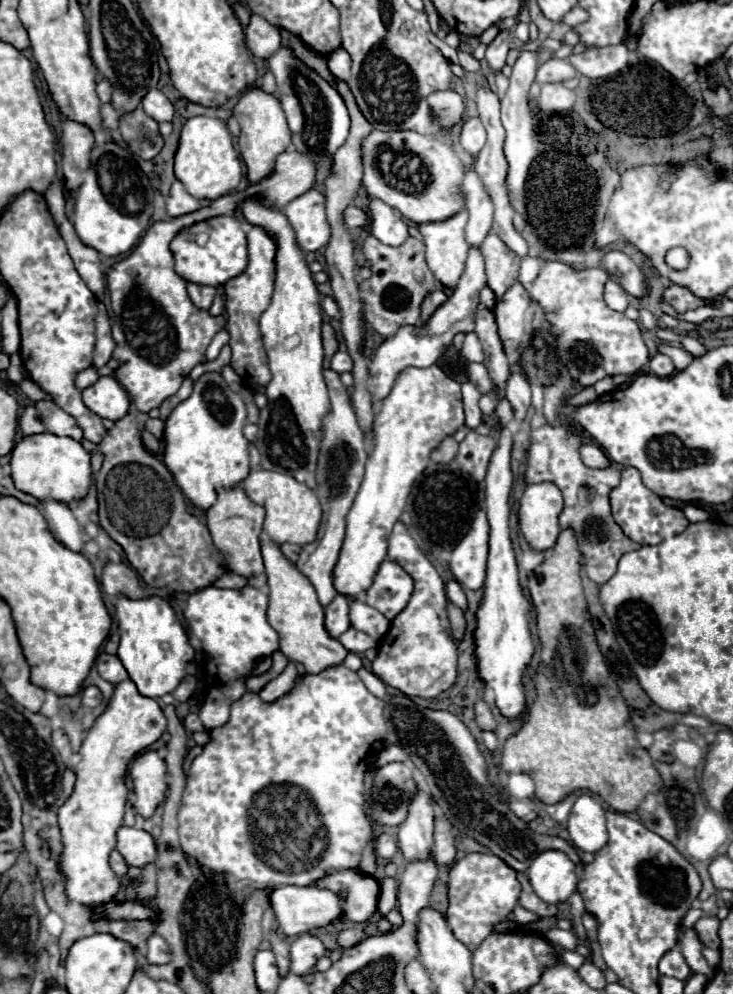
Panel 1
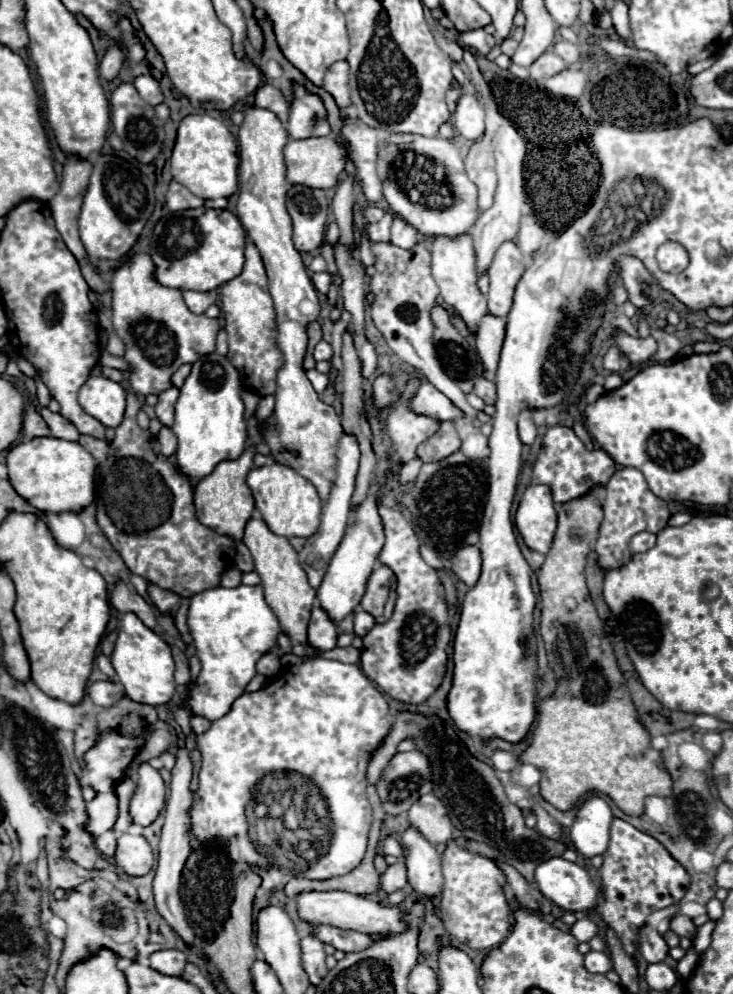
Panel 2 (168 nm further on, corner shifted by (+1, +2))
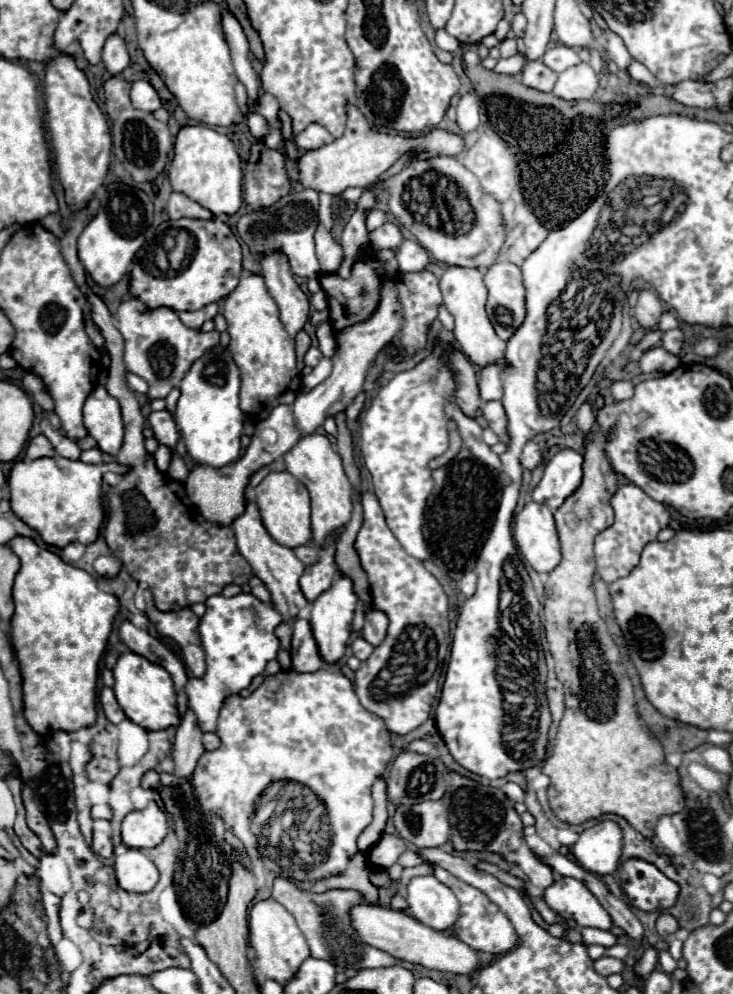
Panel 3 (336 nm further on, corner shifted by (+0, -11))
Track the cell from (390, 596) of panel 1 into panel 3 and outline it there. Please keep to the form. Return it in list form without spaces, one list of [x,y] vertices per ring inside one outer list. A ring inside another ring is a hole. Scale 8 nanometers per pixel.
[[[369,609],[365,613],[365,627],[363,627],[363,639],[369,641],[373,647],[381,645],[383,639],[385,639],[385,633],[387,633],[387,617],[385,613],[377,611],[377,609]]]

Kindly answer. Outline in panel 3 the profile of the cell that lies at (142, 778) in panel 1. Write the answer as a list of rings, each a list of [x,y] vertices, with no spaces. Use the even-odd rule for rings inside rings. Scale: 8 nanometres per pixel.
[[[149,803],[143,811],[133,811],[123,819],[121,839],[133,849],[157,847],[167,835],[167,817],[155,805]]]

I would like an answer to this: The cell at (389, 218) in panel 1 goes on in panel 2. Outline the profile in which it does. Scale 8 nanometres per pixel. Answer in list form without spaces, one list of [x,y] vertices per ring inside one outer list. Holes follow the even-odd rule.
[[[394,218],[392,220],[392,228],[390,228],[392,236],[390,242],[400,246],[400,248],[412,248],[420,238],[418,238],[418,230],[412,228],[408,222],[404,222],[402,218]]]

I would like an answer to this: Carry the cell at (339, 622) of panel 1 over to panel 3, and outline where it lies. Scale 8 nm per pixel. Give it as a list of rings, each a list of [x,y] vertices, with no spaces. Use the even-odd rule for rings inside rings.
[[[295,619],[291,639],[291,667],[297,673],[315,673],[323,667],[323,659],[317,653],[317,645],[307,619]]]

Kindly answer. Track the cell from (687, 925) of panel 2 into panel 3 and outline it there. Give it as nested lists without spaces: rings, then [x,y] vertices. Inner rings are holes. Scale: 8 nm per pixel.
[[[661,913],[661,915],[657,917],[657,921],[655,921],[655,927],[657,927],[657,933],[659,933],[659,935],[667,935],[667,933],[673,933],[673,931],[679,929],[675,917],[671,917],[669,913]]]

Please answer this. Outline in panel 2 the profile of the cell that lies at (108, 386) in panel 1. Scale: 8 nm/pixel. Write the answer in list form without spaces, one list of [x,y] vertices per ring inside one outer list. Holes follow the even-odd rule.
[[[90,376],[88,382],[84,382],[84,386],[80,388],[78,402],[104,426],[116,428],[124,418],[126,392],[118,382],[112,382],[104,376]]]

